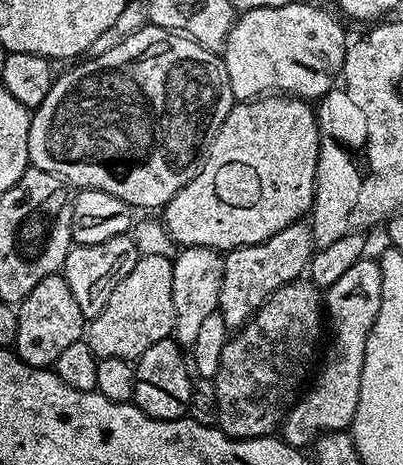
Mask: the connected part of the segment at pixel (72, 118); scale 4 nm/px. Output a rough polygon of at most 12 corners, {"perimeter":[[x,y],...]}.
{"perimeter":[[146,25],[60,72],[30,164],[164,208],[235,100]]}

